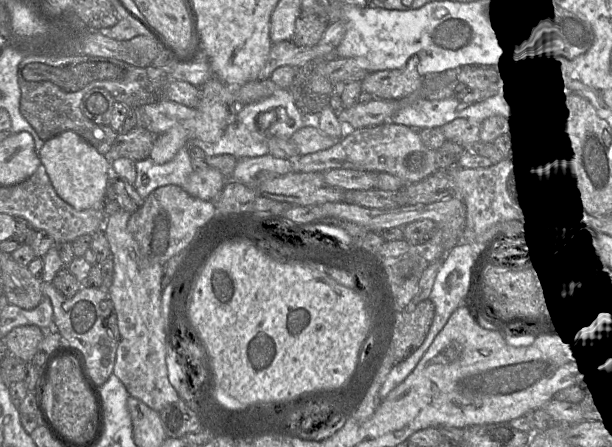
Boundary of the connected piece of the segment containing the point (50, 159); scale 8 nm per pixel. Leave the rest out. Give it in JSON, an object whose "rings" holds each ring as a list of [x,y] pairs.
{"rings":[[[64,131],[44,142],[39,158],[57,194],[76,210],[103,208],[106,190],[114,180],[111,162],[74,131]]]}

